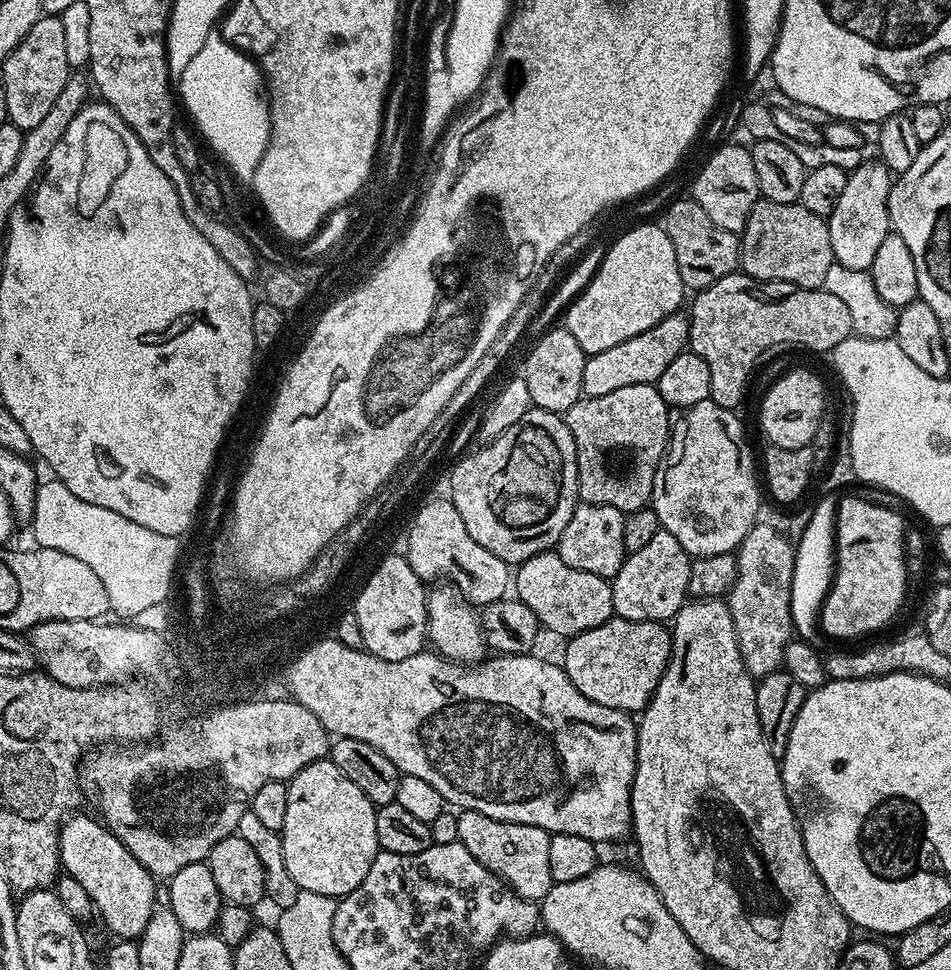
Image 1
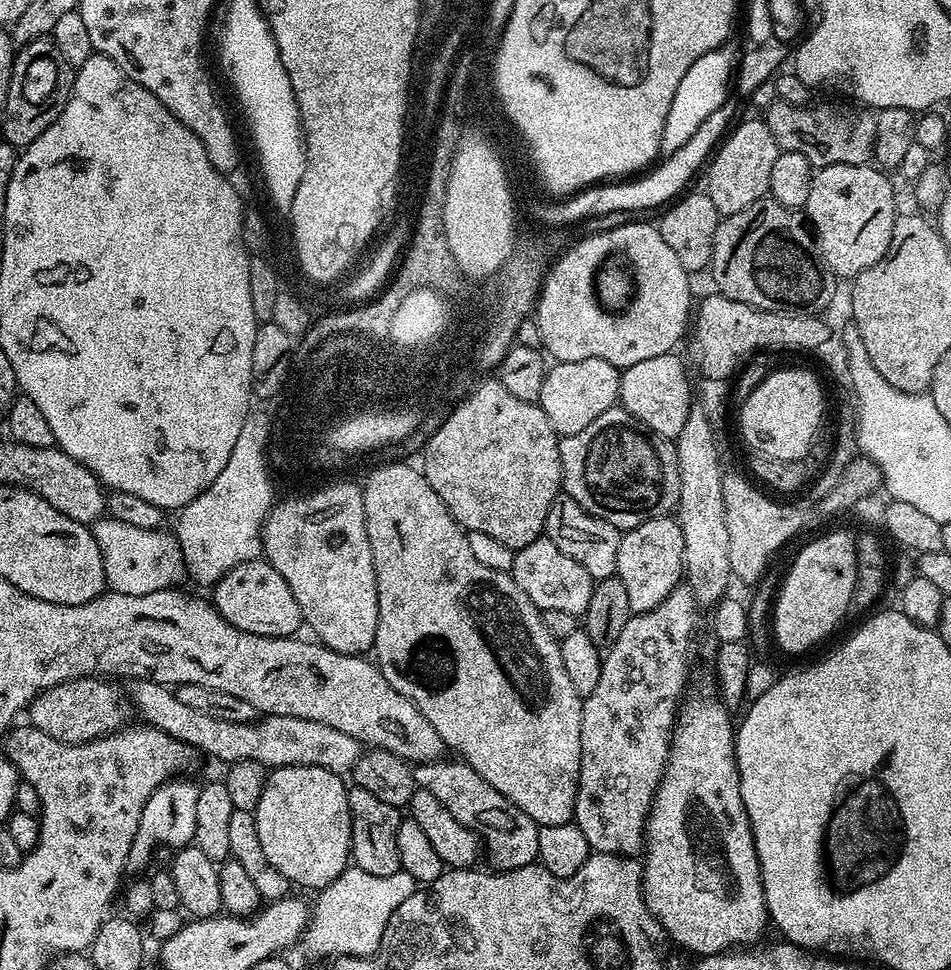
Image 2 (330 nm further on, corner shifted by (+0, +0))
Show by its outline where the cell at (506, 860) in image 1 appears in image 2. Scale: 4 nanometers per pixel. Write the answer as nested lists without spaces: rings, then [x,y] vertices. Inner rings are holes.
[[[441,758],[420,762],[412,769],[417,788],[430,790],[462,826],[475,832],[493,869],[511,870],[533,863],[538,857],[540,825],[535,824],[522,810],[518,810],[482,774],[478,774],[459,758]]]

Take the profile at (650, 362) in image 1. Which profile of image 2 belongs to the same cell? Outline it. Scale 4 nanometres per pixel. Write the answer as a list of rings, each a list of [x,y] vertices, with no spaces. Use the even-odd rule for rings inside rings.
[[[582,358],[578,362],[562,360],[545,371],[538,403],[546,418],[550,418],[557,437],[578,434],[578,430],[590,426],[598,414],[606,414],[606,410],[614,407],[620,395],[620,373],[621,369],[602,362],[602,358]]]

